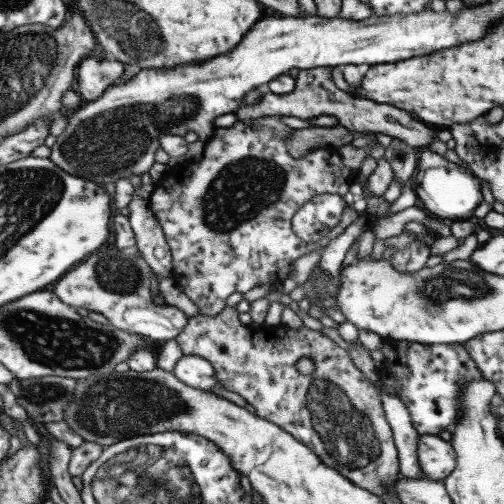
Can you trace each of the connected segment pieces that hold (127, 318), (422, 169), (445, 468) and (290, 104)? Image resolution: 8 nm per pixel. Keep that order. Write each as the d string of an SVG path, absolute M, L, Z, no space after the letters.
M112 249L108 252L96 251L89 255L78 266L66 273L59 281L54 282L50 290L54 291L58 298L74 308L82 307L88 311L100 312L110 322L112 328L116 327L132 334L148 336L154 340L172 340L176 338L188 323L186 314L174 305L162 305L152 301L149 286L154 278L154 271L146 263L136 249Z
M425 149L420 154L416 167L416 197L420 204L435 217L440 219L463 220L474 216L474 210L484 200L482 195L482 181L470 170L448 162L443 156Z
M438 435L418 436L418 463L427 478L442 481L456 468L456 451Z
M327 66L299 69L296 88L290 94L279 95L264 88L258 103L241 105L235 115L238 116L238 121L280 115L294 116L309 121L319 116L332 115L338 119L338 124L348 128L351 132L386 134L414 148L426 148L433 142L433 138L438 138L435 127L416 120L413 115L404 110L388 104L378 104L373 100L352 97L337 88L332 81L332 69Z

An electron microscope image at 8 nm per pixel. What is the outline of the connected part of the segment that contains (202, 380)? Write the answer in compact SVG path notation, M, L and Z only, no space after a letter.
M183 355L176 363L173 374L191 388L210 391L210 388L220 386L216 380L216 370L198 355Z

